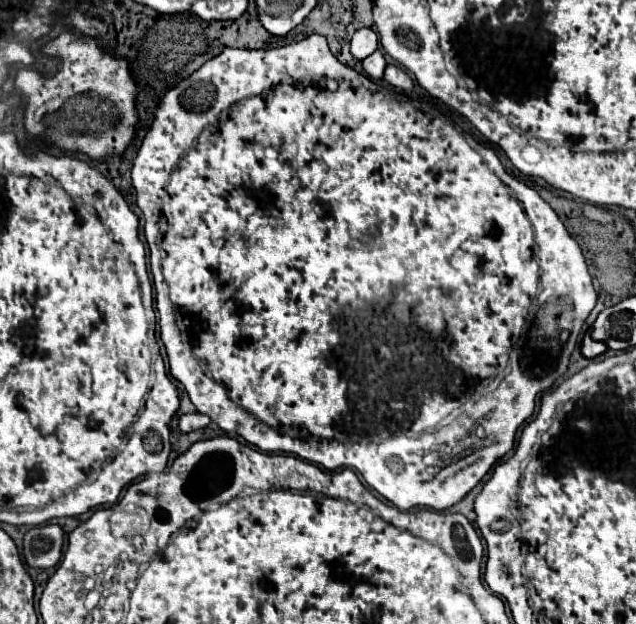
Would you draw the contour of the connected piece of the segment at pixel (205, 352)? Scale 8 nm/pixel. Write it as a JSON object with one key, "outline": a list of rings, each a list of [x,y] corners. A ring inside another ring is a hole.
{"outline":[[[309,35],[307,39],[303,41],[297,41],[297,43],[289,43],[289,45],[283,45],[283,47],[277,47],[277,49],[259,49],[259,51],[253,51],[253,49],[225,49],[223,53],[219,53],[217,57],[209,59],[203,67],[199,67],[195,73],[191,73],[187,79],[179,81],[173,89],[167,91],[167,95],[163,95],[159,107],[155,109],[155,119],[151,123],[151,129],[147,131],[141,147],[139,147],[139,153],[135,157],[135,163],[133,163],[133,169],[131,169],[131,179],[133,179],[133,187],[135,187],[135,193],[137,193],[137,205],[139,209],[143,211],[145,215],[145,239],[149,243],[150,251],[150,271],[153,276],[153,285],[155,290],[155,305],[157,313],[159,313],[159,329],[160,338],[165,345],[167,351],[167,357],[169,357],[169,371],[171,375],[185,387],[185,391],[189,393],[189,399],[191,403],[197,407],[199,413],[203,415],[209,415],[223,431],[237,431],[239,437],[243,437],[247,443],[255,445],[257,449],[261,451],[267,451],[267,453],[293,453],[293,455],[299,455],[301,459],[309,461],[309,463],[315,463],[327,471],[337,471],[337,469],[353,469],[355,473],[359,473],[367,485],[371,489],[375,489],[379,495],[383,495],[387,501],[391,501],[397,509],[413,509],[413,507],[429,507],[429,509],[447,509],[455,503],[459,503],[485,475],[487,471],[493,467],[495,461],[499,461],[499,457],[507,455],[513,445],[515,445],[515,433],[517,429],[533,415],[535,411],[535,397],[543,391],[547,391],[565,371],[567,371],[567,363],[569,363],[569,357],[577,345],[577,335],[581,331],[581,325],[585,323],[585,319],[589,317],[591,309],[595,307],[595,301],[597,301],[597,295],[593,291],[593,283],[591,283],[591,275],[587,273],[587,263],[585,263],[585,257],[577,245],[577,241],[567,233],[567,229],[563,227],[561,219],[557,217],[557,213],[549,207],[549,203],[545,203],[539,193],[531,187],[527,187],[525,183],[517,181],[515,177],[509,174],[502,165],[496,152],[489,146],[479,143],[474,140],[471,134],[464,132],[457,124],[451,124],[449,121],[445,121],[443,117],[434,115],[438,111],[431,108],[431,111],[415,101],[409,101],[407,95],[401,95],[397,93],[397,89],[393,87],[383,87],[379,83],[371,83],[371,79],[367,77],[361,77],[355,69],[343,65],[337,61],[337,57],[329,51],[329,45],[327,45],[327,39],[321,37],[321,35]],[[529,305],[537,305],[537,315],[533,319],[533,323],[529,325],[527,329],[527,337],[523,337],[521,341],[514,343],[514,337],[521,336],[523,333],[523,327],[525,326],[525,317],[527,317],[527,309]],[[485,351],[505,351],[507,357],[499,359],[493,363],[493,367],[505,367],[505,371],[497,373],[497,375],[491,375],[487,379],[478,380],[478,386],[474,389],[471,398],[475,402],[473,407],[461,407],[459,404],[465,397],[460,399],[452,399],[442,397],[442,394],[447,387],[451,387],[453,383],[465,383],[465,373],[469,373],[469,367],[485,367]],[[442,397],[446,399],[439,401]],[[385,429],[398,429],[392,434]],[[339,437],[355,437],[353,443],[340,442],[345,439],[339,439]],[[439,453],[453,453],[453,457],[457,457],[457,453],[465,453],[463,459],[451,459],[449,465],[445,465],[445,461],[441,463],[439,461]]]}

